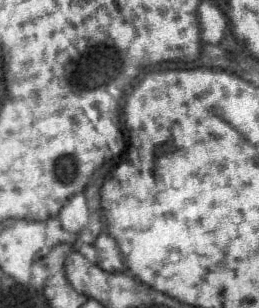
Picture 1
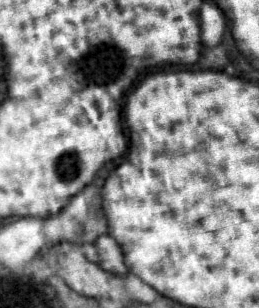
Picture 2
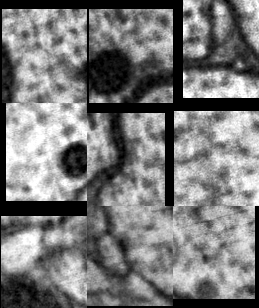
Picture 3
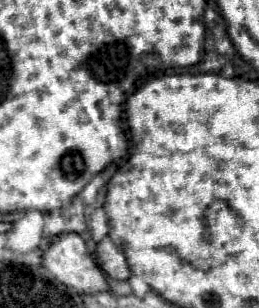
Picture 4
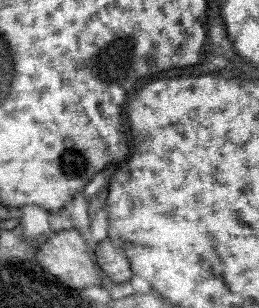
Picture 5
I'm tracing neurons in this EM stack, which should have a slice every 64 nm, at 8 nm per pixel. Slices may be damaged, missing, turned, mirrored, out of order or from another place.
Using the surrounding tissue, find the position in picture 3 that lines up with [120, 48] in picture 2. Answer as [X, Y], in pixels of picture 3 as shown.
[122, 57]

